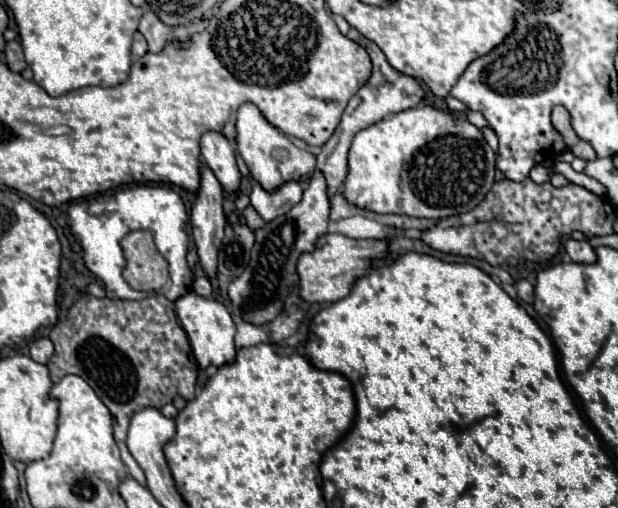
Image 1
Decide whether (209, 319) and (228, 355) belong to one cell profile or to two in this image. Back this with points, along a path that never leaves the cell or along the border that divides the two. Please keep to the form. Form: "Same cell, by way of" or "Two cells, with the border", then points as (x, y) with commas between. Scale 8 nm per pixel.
Same cell, by way of (221, 338)

